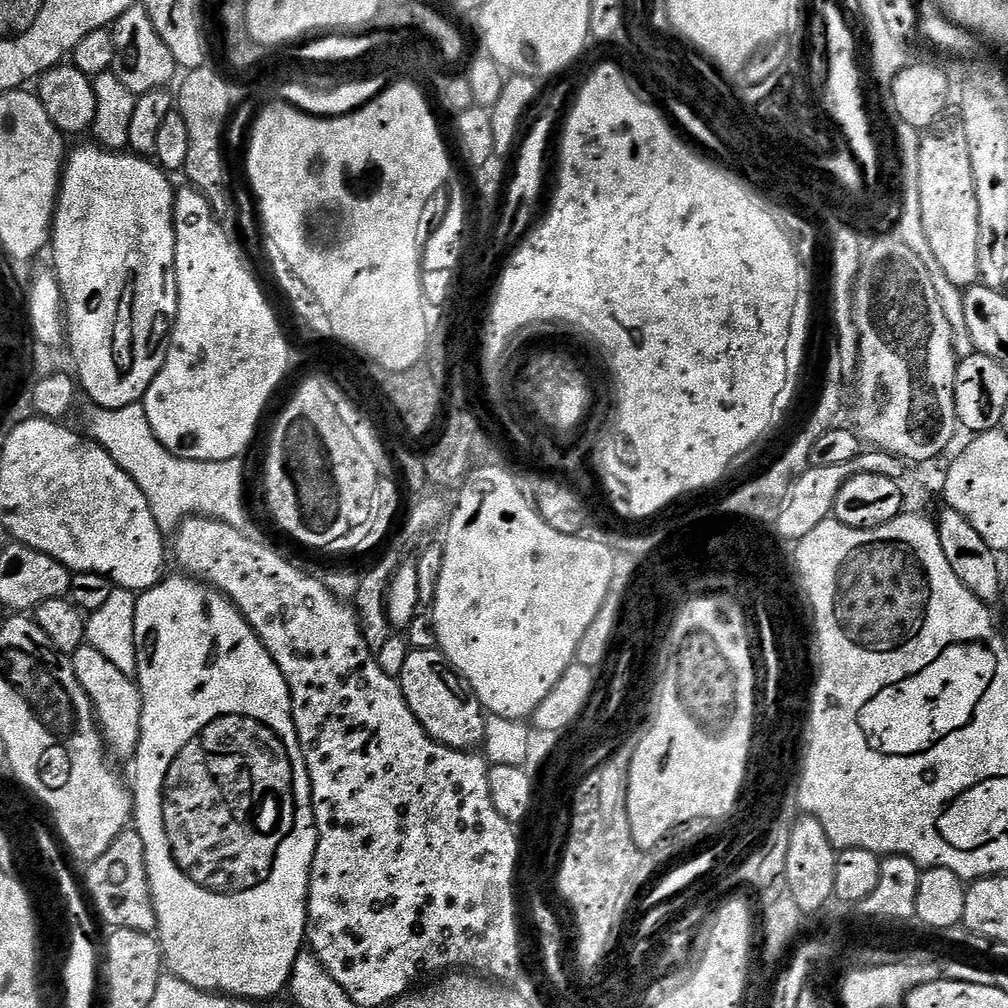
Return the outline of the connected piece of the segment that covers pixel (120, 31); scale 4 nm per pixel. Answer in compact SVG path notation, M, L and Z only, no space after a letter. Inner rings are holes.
M138 2L130 10L123 12L115 24L111 25L110 31L114 38L112 71L115 72L118 82L126 86L126 90L139 98L148 92L167 89L168 83L177 79L178 69L174 54L170 54L166 42L162 42L162 34L154 30L154 22L150 22L150 14L144 9L143 3Z

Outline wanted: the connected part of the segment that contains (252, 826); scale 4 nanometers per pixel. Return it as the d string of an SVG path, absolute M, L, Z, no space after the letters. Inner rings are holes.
M175 574L175 575L176 575L176 576L172 576L172 575L169 575L169 576L168 576L168 577L167 577L167 578L165 578L165 579L163 579L163 580L161 580L161 581L160 581L160 583L158 583L158 584L156 584L156 585L155 585L155 586L153 586L153 588L149 588L149 589L148 589L148 591L147 591L147 592L141 592L141 593L139 593L139 596L138 596L138 599L137 599L137 602L136 602L136 617L135 617L135 618L134 618L134 642L135 642L135 643L136 643L136 675L135 675L135 677L134 677L134 679L135 679L135 681L136 681L136 683L137 683L137 684L139 684L139 686L140 686L140 697L141 697L141 698L142 698L142 699L143 699L143 700L144 700L144 701L143 701L143 702L142 702L142 722L141 722L141 723L140 723L140 741L139 741L139 742L138 742L138 746L137 746L137 747L136 747L136 755L135 755L135 757L134 757L134 765L135 765L135 764L136 764L136 777L134 777L134 778L133 778L133 780L130 780L130 791L131 791L131 794L132 794L132 799L133 799L133 801L134 801L134 830L135 830L135 832L137 832L137 833L138 833L138 834L139 834L139 835L140 835L140 837L141 837L141 838L142 838L142 846L143 846L143 847L144 847L144 849L145 849L145 850L146 850L146 866L147 866L147 867L148 867L148 881L149 881L149 882L150 882L150 890L151 890L151 891L152 891L152 901L153 901L153 902L154 902L154 910L155 910L155 911L156 911L156 930L155 930L155 935L156 935L156 936L157 936L157 937L158 937L158 939L159 939L159 942L160 942L160 950L161 950L161 953L162 953L162 960L163 960L163 963L164 963L164 964L165 964L165 965L166 965L166 968L167 968L167 971L168 971L168 972L169 972L169 973L171 973L171 975L174 975L174 976L177 976L177 977L178 977L178 978L179 978L179 980L181 980L181 981L182 981L182 982L186 982L186 983L187 983L187 984L189 984L189 985L190 985L190 986L194 986L194 987L195 987L195 988L198 988L198 989L200 989L200 991L201 991L201 992L211 992L211 993L213 993L213 994L219 994L219 995L222 995L222 996L231 996L231 997L233 997L233 998L235 998L235 999L237 999L237 1000L250 1000L250 1001L253 1001L253 1002L259 1002L259 1000L272 1000L272 999L274 999L274 998L275 998L275 996L276 996L276 995L278 995L278 994L279 994L279 992L281 992L281 993L283 993L283 992L284 992L284 991L285 991L285 989L287 989L287 987L288 987L288 979L290 979L290 977L291 977L291 976L292 976L292 967L293 967L293 966L294 966L294 962L295 962L295 961L296 961L296 959L297 959L297 958L298 958L298 954L299 954L299 953L300 953L300 951L302 951L302 949L303 949L303 948L304 948L304 947L305 947L305 944L306 944L306 933L307 933L307 931L308 931L308 879L309 879L309 878L310 878L310 874L311 874L311 873L312 873L312 859L313 859L313 858L314 858L314 854L315 854L315 853L316 853L316 819L315 819L315 818L314 818L314 810L313 810L313 809L312 809L312 787L311 787L311 786L310 786L310 778L309 778L309 777L308 777L308 771L307 771L307 770L306 770L306 762L305 762L305 761L304 761L304 755L303 755L303 754L302 754L302 750L301 750L301 749L300 749L300 743L299 743L299 742L298 742L298 734L297 734L297 733L296 733L296 727L295 727L295 726L294 726L294 718L293 718L293 717L292 717L292 699L291 699L291 698L290 698L290 690L289 690L289 689L288 689L288 683L287 683L287 682L286 682L286 678L282 678L282 670L278 670L278 666L277 666L277 665L276 665L276 663L275 663L275 662L274 662L274 658L270 658L270 654L269 654L269 653L268 653L268 651L267 651L267 650L266 650L266 646L262 646L262 642L261 642L261 641L260 641L260 639L259 639L259 638L258 638L258 634L257 634L257 633L256 633L256 631L254 631L254 629L253 629L253 628L251 628L251 626L250 626L250 625L248 625L248 623L247 623L247 622L246 622L246 618L245 618L245 617L244 617L244 616L243 616L243 614L242 614L242 613L241 613L241 612L239 612L239 610L237 610L237 608L235 608L235 606L234 606L234 605L232 605L232 604L231 604L231 603L230 603L230 602L229 602L229 601L228 601L228 597L227 597L227 596L225 596L225 595L224 595L224 593L223 593L223 592L218 592L218 591L216 591L216 589L214 589L214 588L210 588L210 587L208 587L208 585L207 585L207 584L205 584L205 583L203 583L203 582L201 582L201 581L199 581L199 580L197 580L197 579L195 579L195 578L189 578L189 577L188 577L188 576L187 576L187 575L184 575L184 574Z

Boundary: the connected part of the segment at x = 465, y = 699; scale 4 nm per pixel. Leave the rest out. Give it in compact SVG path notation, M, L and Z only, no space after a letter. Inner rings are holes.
M436 648L409 651L398 679L414 718L418 718L430 738L460 752L476 750L483 745L486 709L443 652Z

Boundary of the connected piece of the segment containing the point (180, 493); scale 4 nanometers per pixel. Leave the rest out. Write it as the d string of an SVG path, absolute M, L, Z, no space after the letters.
M143 403L131 404L130 406L122 406L121 408L98 408L93 407L92 413L88 416L87 435L95 440L100 448L106 450L106 454L110 454L110 458L114 458L114 462L118 462L118 466L122 470L126 470L126 474L138 486L138 490L142 490L142 494L146 494L146 502L150 502L150 514L154 514L154 522L158 522L160 531L165 534L175 533L176 529L184 523L190 516L206 516L210 520L220 520L224 524L229 524L234 528L241 530L247 529L248 516L244 513L244 460L237 458L235 460L223 460L222 462L202 462L201 460L183 460L180 456L176 456L170 450L166 450L166 446L162 446L162 442L158 442L158 438L154 434L154 430L150 426L150 418L146 418L146 410Z

